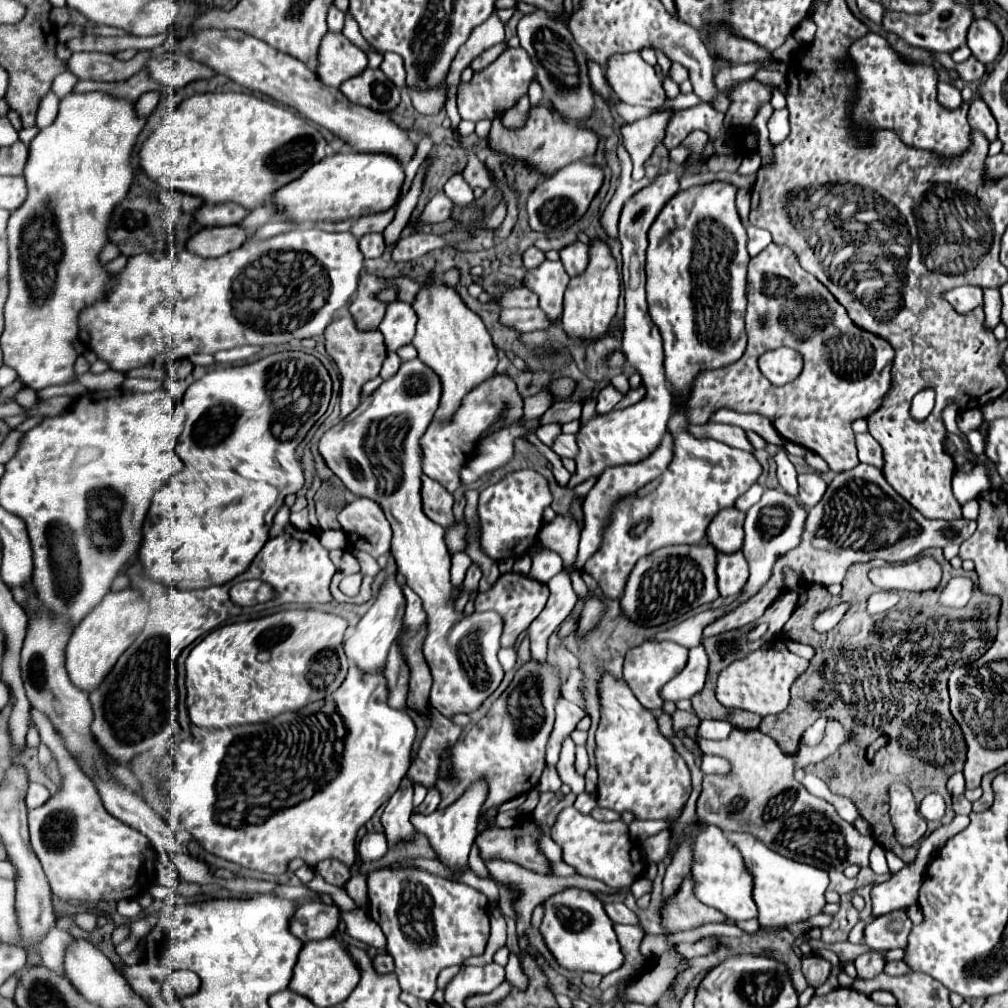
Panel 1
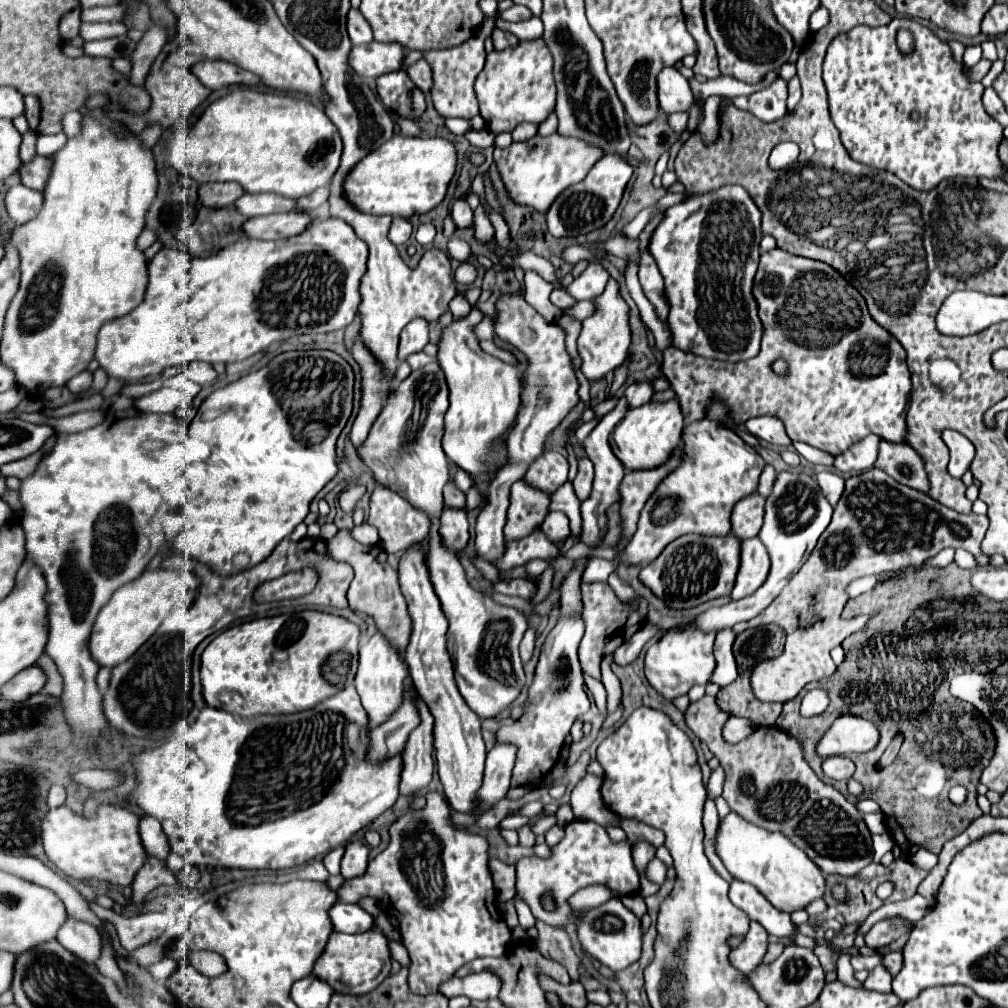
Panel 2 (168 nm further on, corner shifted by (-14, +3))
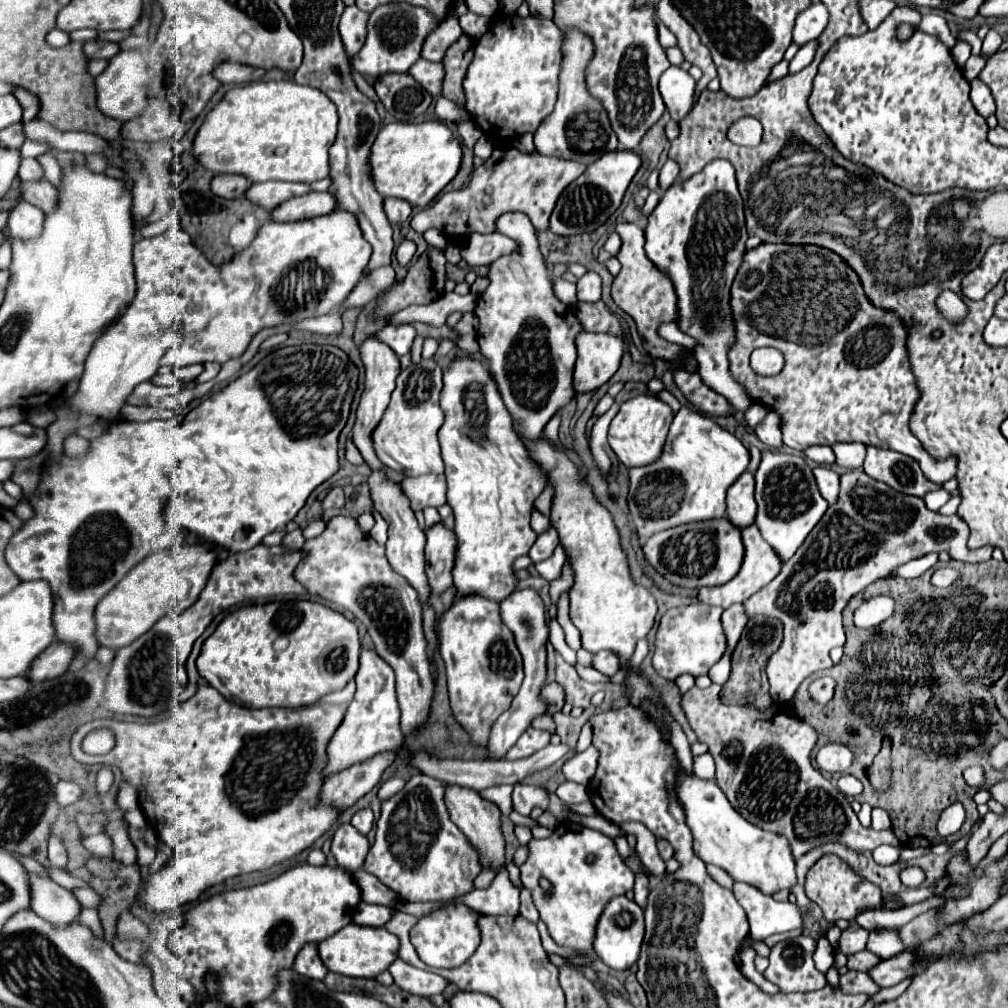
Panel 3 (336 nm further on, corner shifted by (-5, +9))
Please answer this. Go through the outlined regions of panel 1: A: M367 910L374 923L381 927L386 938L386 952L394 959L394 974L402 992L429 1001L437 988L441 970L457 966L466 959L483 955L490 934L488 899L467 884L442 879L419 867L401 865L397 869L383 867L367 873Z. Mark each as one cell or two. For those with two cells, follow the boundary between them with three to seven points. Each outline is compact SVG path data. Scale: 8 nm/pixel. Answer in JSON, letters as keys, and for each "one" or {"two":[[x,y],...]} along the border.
{"A":"one"}

